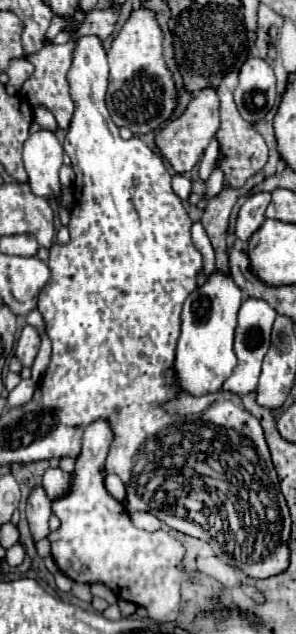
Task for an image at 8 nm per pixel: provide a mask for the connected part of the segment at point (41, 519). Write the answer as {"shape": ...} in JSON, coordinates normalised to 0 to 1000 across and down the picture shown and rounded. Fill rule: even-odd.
{"shape":[[[118,768],[91,790],[91,822],[118,853],[139,853],[166,844],[166,815],[172,815],[172,790],[159,787],[139,768]]]}

